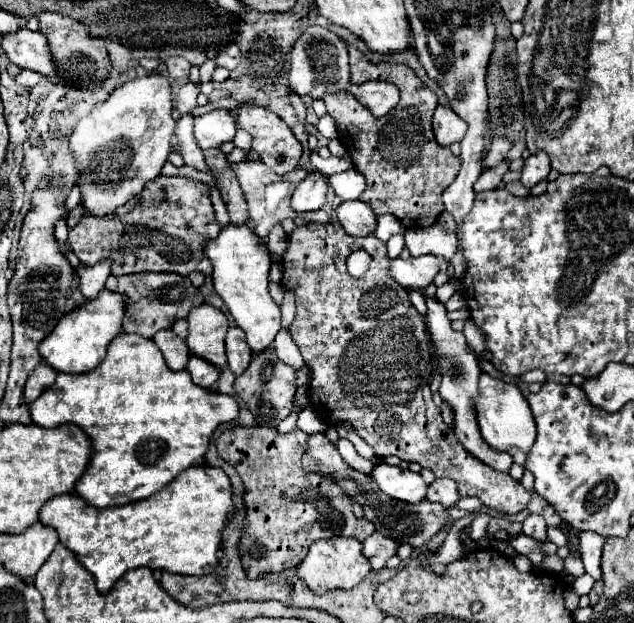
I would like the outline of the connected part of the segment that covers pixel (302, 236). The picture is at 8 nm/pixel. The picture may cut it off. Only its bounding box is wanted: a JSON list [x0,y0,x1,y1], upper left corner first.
[282,222,530,514]

